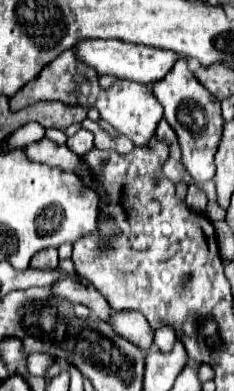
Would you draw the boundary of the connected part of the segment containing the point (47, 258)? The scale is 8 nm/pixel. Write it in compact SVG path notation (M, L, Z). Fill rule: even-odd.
M42 249L32 257L30 265L34 269L56 269L58 267L58 251L56 249Z

